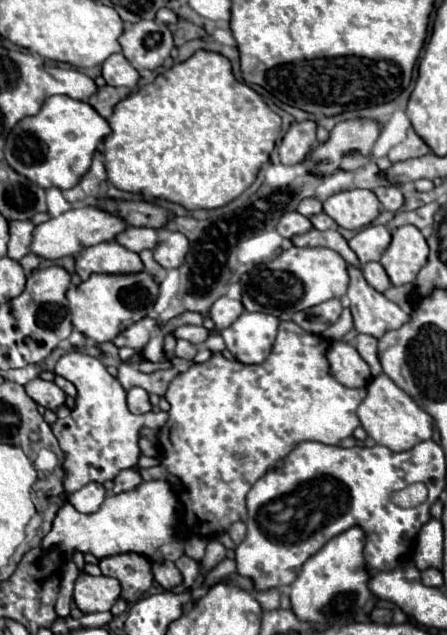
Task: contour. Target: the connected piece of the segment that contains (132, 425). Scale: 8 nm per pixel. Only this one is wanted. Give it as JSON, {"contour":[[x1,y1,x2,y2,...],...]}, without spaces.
{"contour":[[71,351,71,355,63,355,57,361,55,373,65,377,77,387,75,409,71,411,71,415,65,419,57,419,51,425,51,431,57,437,61,451,65,453,63,461,65,493,71,495,89,481,105,483,107,479,115,479,121,469,135,467,141,455,139,449,141,427,147,427,147,423,165,423,167,413,161,411,161,413,133,415,125,403,125,389,115,377,107,373,105,365,97,357]]}

